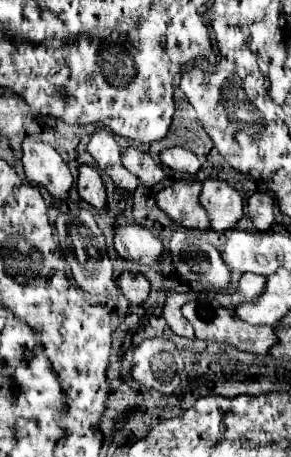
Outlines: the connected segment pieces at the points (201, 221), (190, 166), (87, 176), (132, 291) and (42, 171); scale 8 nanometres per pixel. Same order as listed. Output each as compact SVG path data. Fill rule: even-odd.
M195 180L175 182L157 192L157 206L179 226L189 230L207 230L207 214L199 206L201 184Z
M179 146L163 150L159 160L165 168L171 168L179 174L189 174L189 176L195 176L201 168L199 158L191 150L185 150L185 148L179 148Z
M81 166L79 168L77 190L79 190L81 200L91 204L95 210L105 210L107 208L105 186L103 186L103 180L101 180L97 168L91 168L91 166Z
M127 276L121 288L121 292L131 304L143 304L149 296L149 290L151 290L151 284L145 276Z
M25 138L23 142L23 158L27 180L33 184L41 184L57 202L69 200L69 190L73 186L73 176L65 166L59 152L33 138Z

